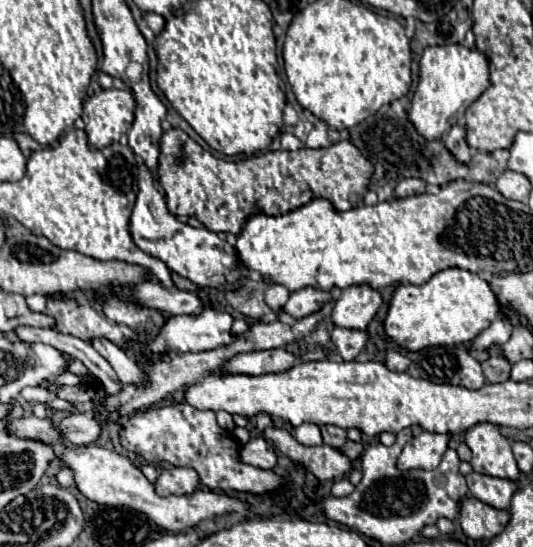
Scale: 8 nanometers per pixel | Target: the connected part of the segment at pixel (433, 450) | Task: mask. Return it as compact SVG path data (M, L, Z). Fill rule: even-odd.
M422 432L404 446L398 458L398 470L434 470L440 464L446 448L446 434Z

